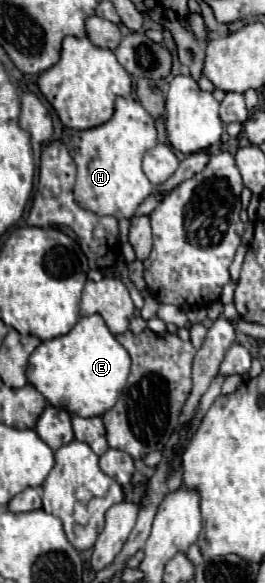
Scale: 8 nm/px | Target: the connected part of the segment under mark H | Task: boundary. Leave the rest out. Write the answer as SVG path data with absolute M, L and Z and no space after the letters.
M118 97L116 99L116 111L108 123L92 127L92 129L84 129L84 131L64 129L62 143L66 145L66 149L70 151L74 163L76 163L78 179L74 185L74 199L82 209L86 209L86 211L116 209L118 219L120 217L132 217L134 211L138 209L138 205L152 193L154 187L146 179L146 175L142 173L142 157L144 157L146 149L156 145L156 127L154 127L154 119L148 115L148 111L138 101Z

